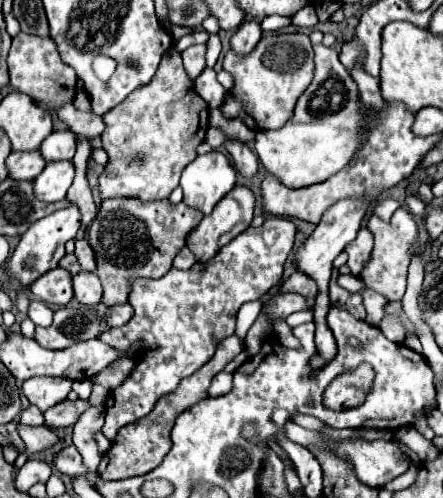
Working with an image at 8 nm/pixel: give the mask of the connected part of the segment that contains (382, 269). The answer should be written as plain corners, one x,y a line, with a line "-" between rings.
397,209
391,217
391,221
383,221
377,215
371,215
367,229
375,237
375,247
365,263
365,269
361,271
361,279
369,289
379,291
391,301
399,301
399,293
405,293
405,281
407,281
407,267
409,267
409,247
417,239
417,225
409,213
409,209

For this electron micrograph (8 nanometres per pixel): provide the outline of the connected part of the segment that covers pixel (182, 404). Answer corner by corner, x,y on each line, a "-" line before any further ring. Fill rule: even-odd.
229,335
227,339
223,339
213,355
213,359
203,365
197,373
193,373
193,377
187,377
185,381
181,381
181,385
177,387
177,393
169,393
165,397
161,397
157,401
157,405
153,407
153,411
145,417
141,417
135,423
129,423
125,427
119,429
115,443
111,445
111,449
103,455
101,467
99,467
99,475
105,481
121,481
121,479
129,479
129,477
139,477
145,475
149,471
153,471
155,467
161,465
163,457
169,453
171,449
171,441
169,441
169,431
175,425
175,419
179,417
179,413
183,413
185,409
189,409
191,405
195,405
197,401
207,397
207,389
213,381
213,377
223,371
223,367
241,353
243,349
243,341
237,335

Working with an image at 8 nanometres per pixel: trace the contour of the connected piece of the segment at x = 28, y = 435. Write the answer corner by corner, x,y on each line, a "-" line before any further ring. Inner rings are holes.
17,425
17,431
19,431
19,435
21,435
21,439
25,441
25,445
27,445
27,451
21,455
21,457
29,457
29,455
33,455
35,451
41,451
41,449
47,449
47,447
51,447
51,445
55,445
57,443
57,437
55,437
55,433
51,431
51,429
47,429
47,427
25,427
25,425

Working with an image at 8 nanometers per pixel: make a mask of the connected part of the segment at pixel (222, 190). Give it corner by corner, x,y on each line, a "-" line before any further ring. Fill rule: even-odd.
221,151
197,155
197,159
193,159
181,175
183,201
203,215
209,215
213,207
235,187
235,181
237,171

